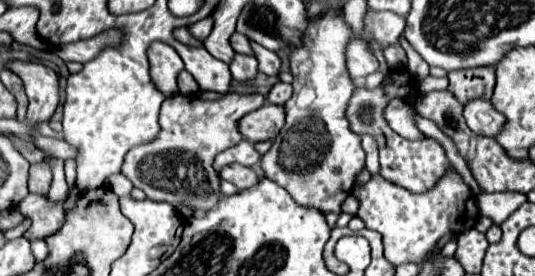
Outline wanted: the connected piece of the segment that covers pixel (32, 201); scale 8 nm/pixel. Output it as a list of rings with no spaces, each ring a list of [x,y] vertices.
[[[29,193],[19,205],[17,209],[21,213],[25,213],[27,217],[33,219],[31,229],[23,235],[27,241],[35,241],[35,239],[47,239],[51,235],[55,235],[63,223],[65,223],[65,215],[63,215],[63,203],[51,205],[47,197],[37,197],[33,193]]]

